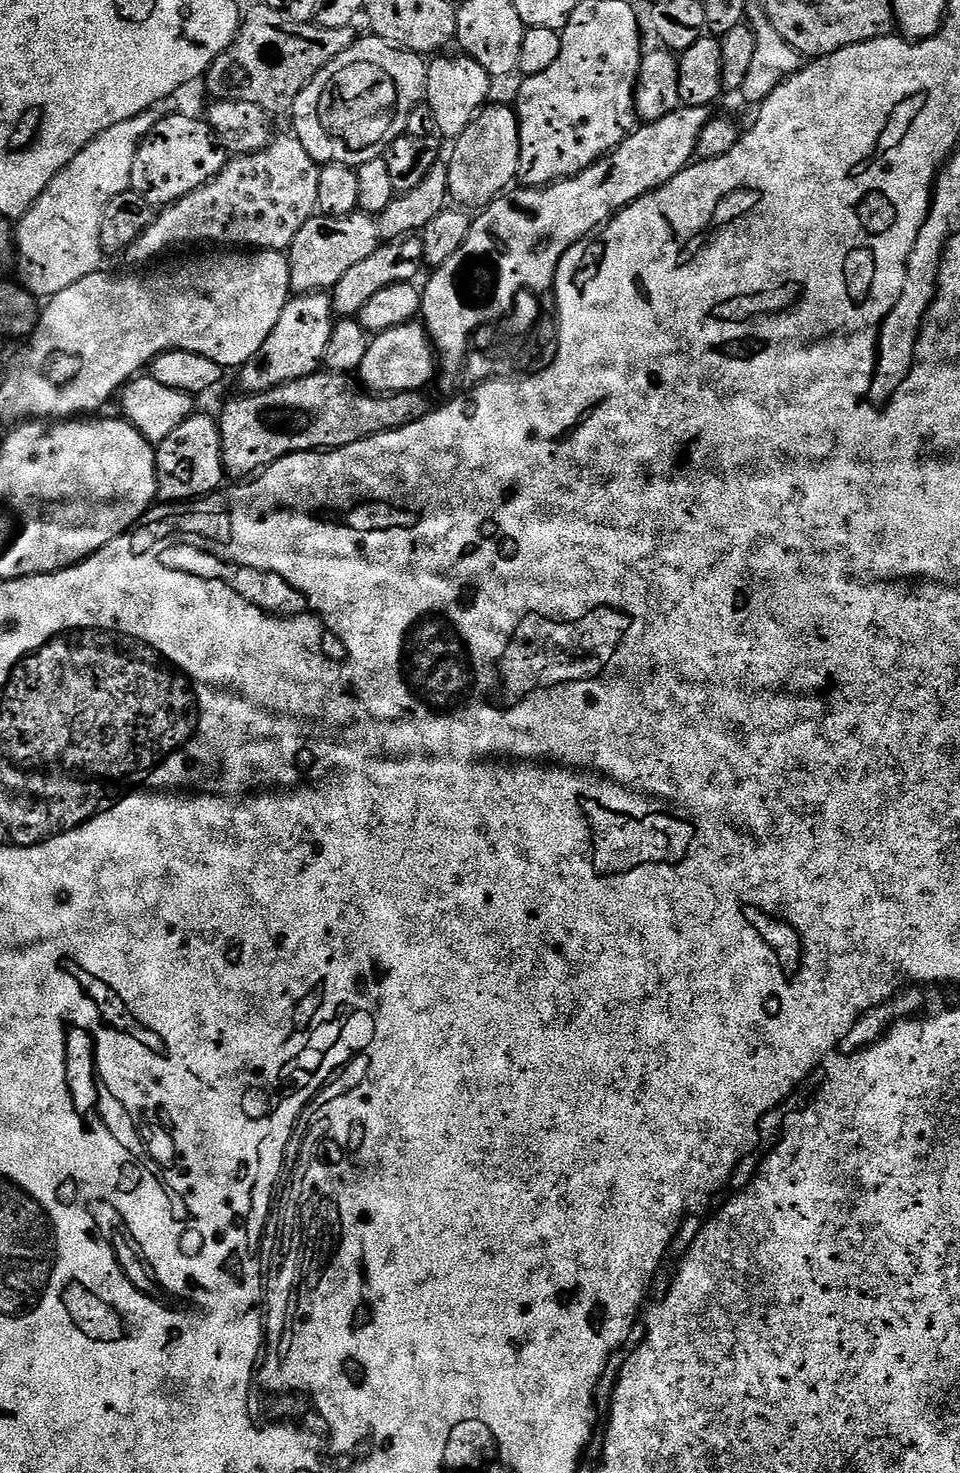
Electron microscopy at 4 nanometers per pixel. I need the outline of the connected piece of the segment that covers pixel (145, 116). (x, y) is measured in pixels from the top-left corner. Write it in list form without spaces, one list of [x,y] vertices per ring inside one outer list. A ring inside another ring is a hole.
[[[167,96],[154,106],[150,106],[142,114],[134,114],[134,118],[126,118],[126,122],[118,122],[118,126],[110,126],[94,142],[90,142],[42,190],[42,194],[30,206],[30,210],[25,216],[19,217],[14,228],[14,239],[16,241],[16,255],[14,257],[14,272],[17,272],[20,287],[25,288],[31,296],[37,298],[51,298],[62,294],[62,290],[67,290],[69,286],[74,286],[74,282],[82,282],[90,274],[101,271],[100,260],[105,259],[104,251],[100,245],[102,238],[102,214],[106,214],[106,206],[118,198],[118,194],[129,191],[132,186],[132,175],[134,174],[134,154],[138,154],[138,146],[162,122],[162,118],[175,116],[181,111],[179,99],[176,96]]]

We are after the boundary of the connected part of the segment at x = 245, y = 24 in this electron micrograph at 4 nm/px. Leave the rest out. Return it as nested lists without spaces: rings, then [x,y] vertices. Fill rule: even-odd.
[[[261,6],[243,13],[240,32],[232,45],[208,67],[209,97],[234,102],[254,102],[273,114],[287,113],[298,94],[338,54],[351,48],[358,39],[355,27],[323,28],[321,24],[303,24],[283,16],[278,10]]]

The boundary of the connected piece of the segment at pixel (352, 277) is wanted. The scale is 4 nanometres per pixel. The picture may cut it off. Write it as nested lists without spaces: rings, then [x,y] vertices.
[[[405,238],[402,240],[393,240],[391,242],[381,243],[380,247],[370,254],[370,258],[365,258],[363,262],[358,262],[331,289],[332,311],[340,318],[359,317],[362,306],[378,294],[378,290],[386,290],[386,286],[395,284],[413,283],[419,274],[420,268],[425,267],[424,262],[424,241],[420,238]]]

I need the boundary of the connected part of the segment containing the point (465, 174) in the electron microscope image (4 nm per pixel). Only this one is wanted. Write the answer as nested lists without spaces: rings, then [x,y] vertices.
[[[494,104],[485,107],[475,122],[455,137],[452,157],[446,160],[449,197],[464,210],[483,210],[497,196],[505,195],[518,176],[520,123],[516,110],[509,105],[507,108],[504,104]]]

